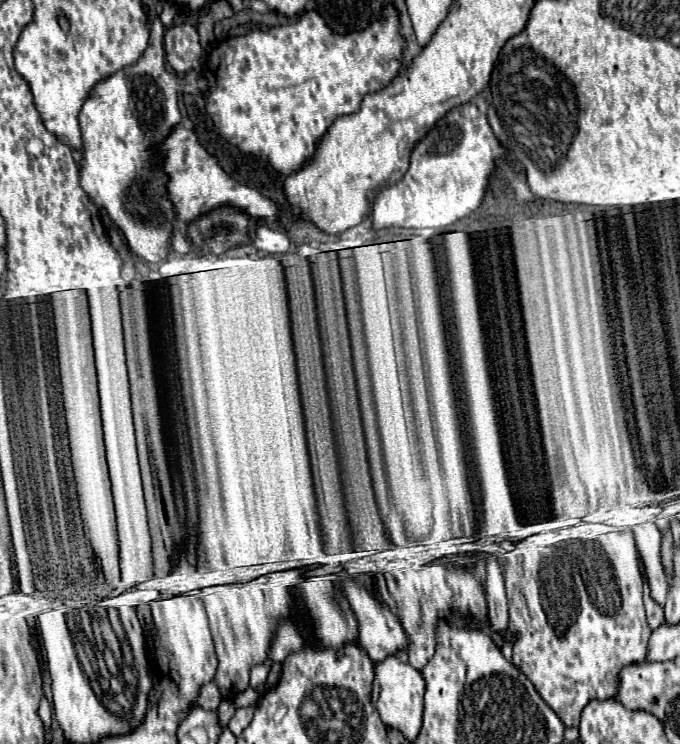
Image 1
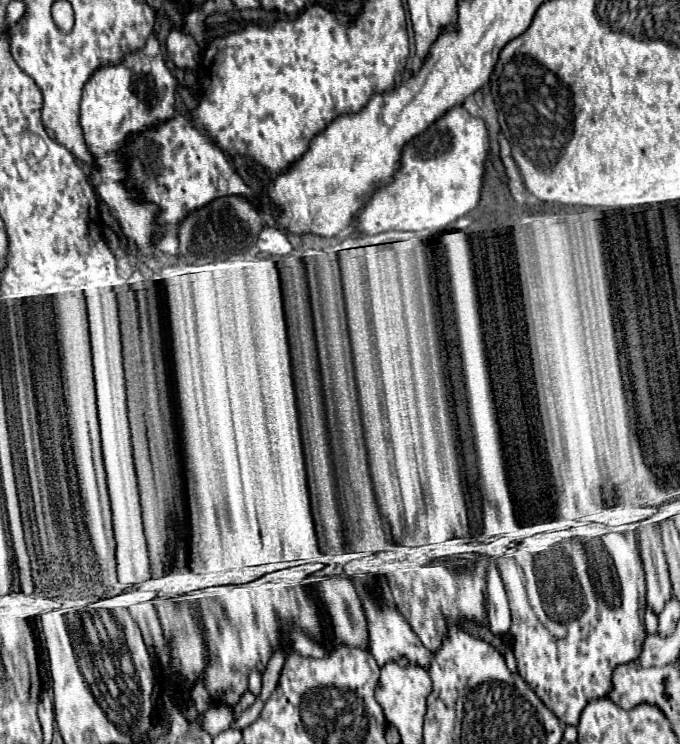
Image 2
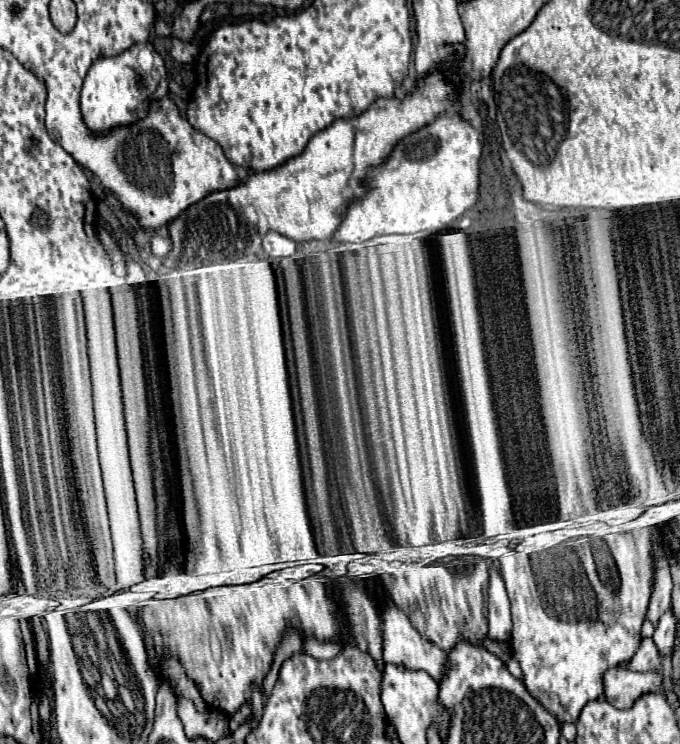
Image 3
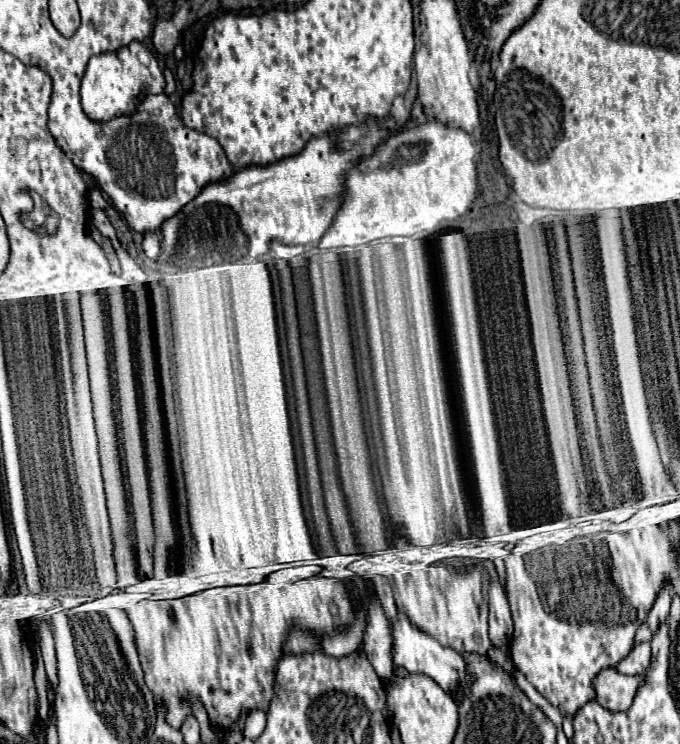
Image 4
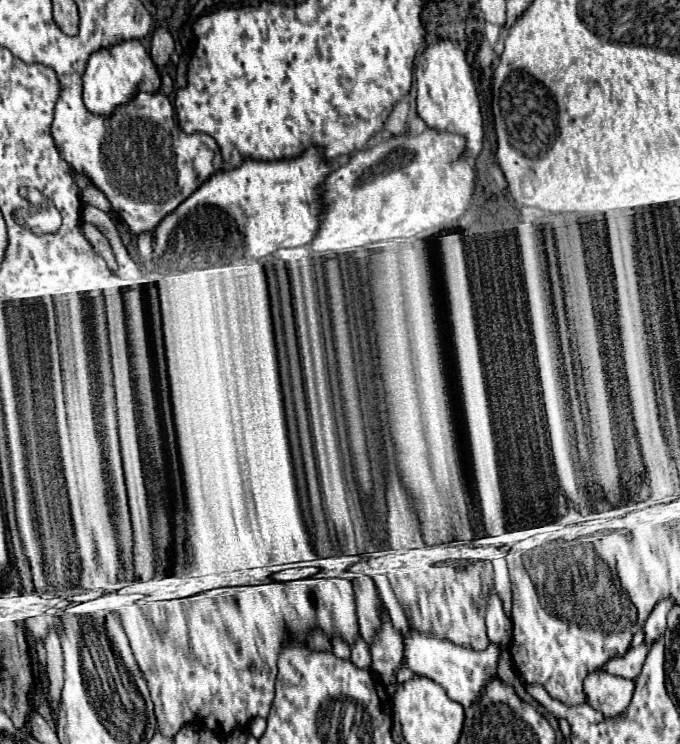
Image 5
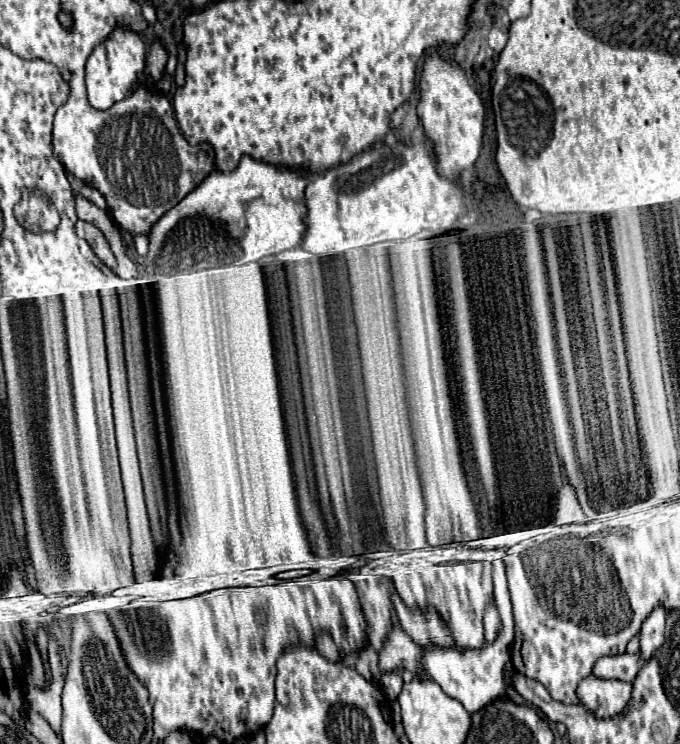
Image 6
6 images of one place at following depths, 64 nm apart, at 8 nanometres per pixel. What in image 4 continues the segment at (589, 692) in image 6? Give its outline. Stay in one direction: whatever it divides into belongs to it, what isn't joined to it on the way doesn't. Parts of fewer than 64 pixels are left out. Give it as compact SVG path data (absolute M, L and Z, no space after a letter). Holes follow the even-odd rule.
M606 668L596 676L596 700L604 708L612 708L612 712L628 710L644 680L644 676L628 676L616 668Z

